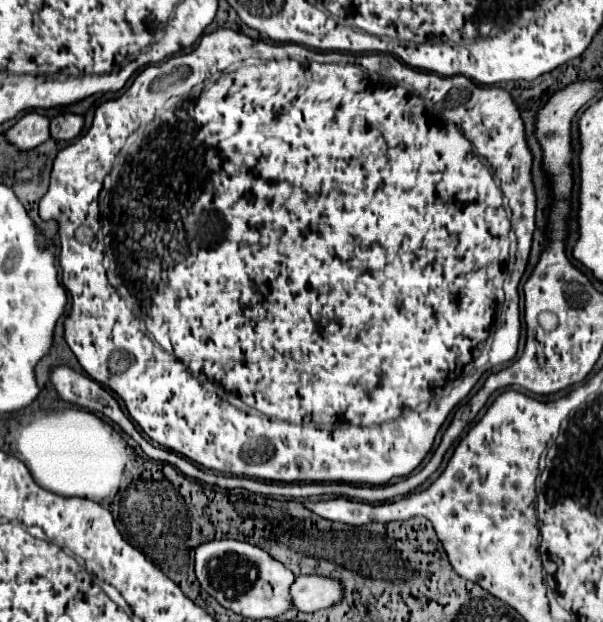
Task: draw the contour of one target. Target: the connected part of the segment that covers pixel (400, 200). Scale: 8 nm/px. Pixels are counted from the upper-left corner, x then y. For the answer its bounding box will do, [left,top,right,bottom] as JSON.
[40,28,536,484]

